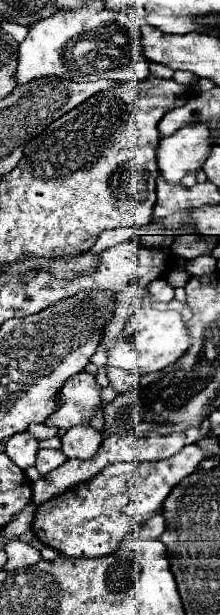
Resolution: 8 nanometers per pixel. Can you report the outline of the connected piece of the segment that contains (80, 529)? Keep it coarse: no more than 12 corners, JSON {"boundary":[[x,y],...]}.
{"boundary":[[204,449],[112,463],[38,505],[36,539],[100,557],[142,527]]}

